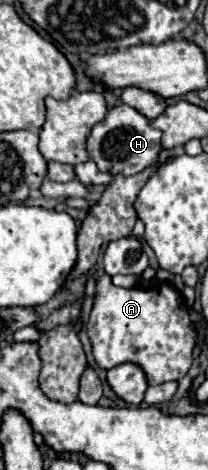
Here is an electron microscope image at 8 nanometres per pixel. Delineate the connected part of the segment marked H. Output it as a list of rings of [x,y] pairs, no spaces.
[[[117,103],[111,107],[103,121],[99,121],[91,135],[87,137],[87,151],[89,157],[97,163],[99,171],[113,173],[113,175],[135,175],[141,173],[145,167],[151,167],[157,163],[161,153],[161,131],[151,127],[151,121],[145,119],[139,111],[125,103]]]

